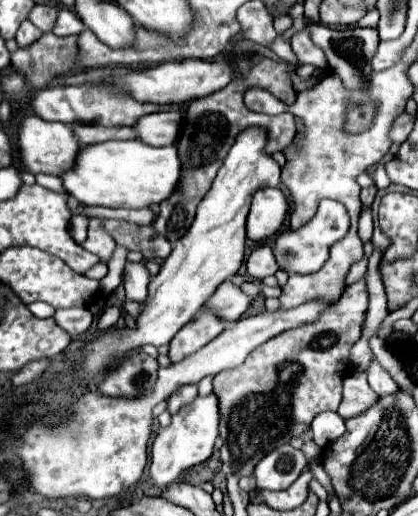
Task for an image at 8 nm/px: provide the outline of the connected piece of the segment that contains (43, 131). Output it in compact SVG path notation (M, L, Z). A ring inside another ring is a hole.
M31 115L21 121L19 149L21 149L21 161L27 167L27 171L61 177L63 173L67 173L71 169L71 165L75 165L81 145L73 133L73 125L57 123L57 121L51 123L51 121L43 121L41 117Z

